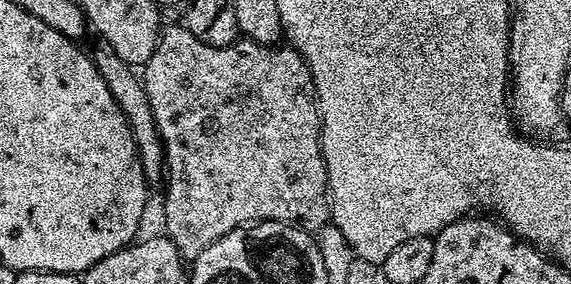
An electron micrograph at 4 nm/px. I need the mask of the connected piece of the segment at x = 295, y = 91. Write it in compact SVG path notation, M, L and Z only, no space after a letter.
M184 24L166 25L162 29L161 39L157 41L155 52L151 52L151 60L147 60L144 64L143 81L147 100L151 104L151 116L155 116L157 131L165 149L167 181L164 183L164 186L166 185L164 233L173 241L182 259L197 258L199 252L203 252L203 248L215 244L215 240L227 236L227 232L255 222L288 222L301 227L302 230L317 232L330 221L329 173L321 151L321 113L317 110L317 89L313 83L311 68L299 51L288 44L252 42L247 37L232 42L230 46L212 46L203 44L199 36L191 36L191 32Z

